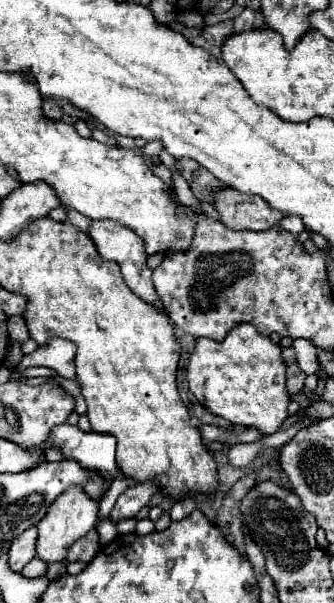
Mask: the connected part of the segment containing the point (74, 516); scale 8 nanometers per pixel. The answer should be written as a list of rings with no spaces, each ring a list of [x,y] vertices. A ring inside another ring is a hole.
[[[66,489],[54,505],[50,505],[46,517],[36,525],[38,527],[38,539],[36,539],[36,557],[44,563],[56,563],[66,561],[66,553],[80,537],[84,537],[98,521],[98,503],[90,501],[82,489]]]

